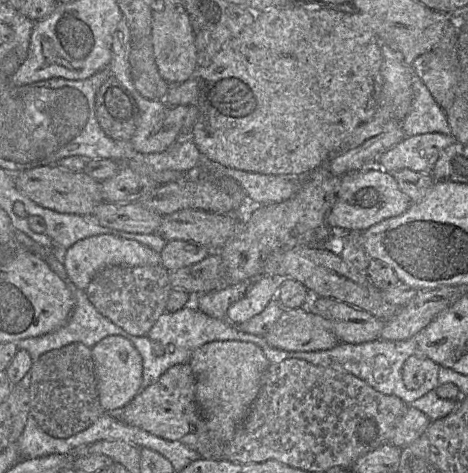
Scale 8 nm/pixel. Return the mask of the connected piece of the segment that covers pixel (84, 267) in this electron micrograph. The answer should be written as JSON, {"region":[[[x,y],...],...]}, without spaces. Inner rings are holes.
{"region":[[[98,235],[77,241],[61,253],[62,263],[68,276],[78,289],[85,291],[93,277],[103,268],[121,266],[157,266],[161,264],[160,253],[135,241],[114,235]]]}

